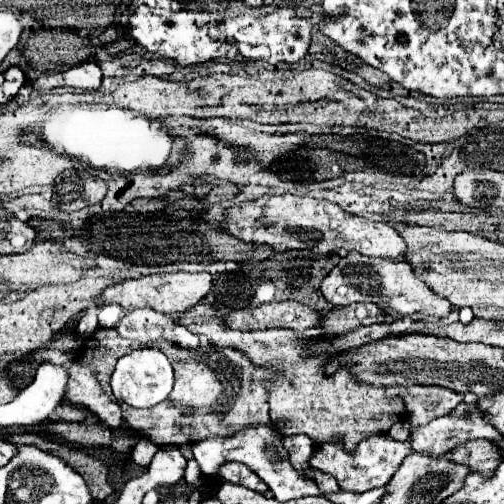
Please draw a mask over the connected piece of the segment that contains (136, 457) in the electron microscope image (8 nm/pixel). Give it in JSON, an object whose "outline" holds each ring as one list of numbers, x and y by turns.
{"outline":[[141,438,139,444,137,444,137,446,133,448,133,452,131,452,131,458,133,458,133,462,135,462,137,466,147,468,147,466,151,464,151,460,153,460,153,456,155,456,157,450,159,450,157,444,153,444,153,442,147,440,147,438]]}

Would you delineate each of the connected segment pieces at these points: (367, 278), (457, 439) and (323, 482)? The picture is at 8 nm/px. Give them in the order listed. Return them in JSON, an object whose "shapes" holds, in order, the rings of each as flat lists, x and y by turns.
{"shapes":[[[349,252,345,258,339,260,339,264,323,280,321,292,335,306,349,306,353,302,373,302,393,318,411,316,419,322,441,320,453,310,449,300,435,296,435,292,431,292,429,286,415,276,413,268,407,262,391,264,391,260,369,258,359,252]],[[459,404,459,408,455,408,455,412,449,412,447,416,435,418,431,420,431,424,419,426,413,434,411,434,411,446,415,452,425,454,425,456,445,456,449,454,447,450,453,450,459,444,465,444,467,440,477,440,477,438,485,438,485,440,499,440,503,438,495,428,491,428,491,424,487,424,487,420,483,420,483,412,479,414,479,408,475,408,475,404]],[[311,468,311,476,319,484,319,488,323,488,323,492,337,492,339,490,339,484,337,484,337,480,331,474,323,474,321,470]]]}

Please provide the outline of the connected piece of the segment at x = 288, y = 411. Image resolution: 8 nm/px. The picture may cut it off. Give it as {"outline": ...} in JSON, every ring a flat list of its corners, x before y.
{"outline":[[199,302,197,308,183,312,177,322,185,324,195,334,207,336,213,346,241,350,249,356,251,362,259,366,271,366,279,374,269,392,269,406,271,418,279,424,281,436,307,434,315,444,341,438,345,448,351,450,359,440,373,434,387,434,395,422,407,420,403,404,399,404,399,400,389,402,383,396,383,388,355,384,347,372,323,376,323,368,319,368,319,364,323,364,329,354,307,358,309,340,303,340,297,332,287,332,283,328,273,328,267,332,231,332,229,328,223,328,219,312,203,302]]}

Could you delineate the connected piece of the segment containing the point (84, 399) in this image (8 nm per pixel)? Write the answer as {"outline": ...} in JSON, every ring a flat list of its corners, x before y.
{"outline":[[69,364,67,368,69,380,65,386,65,398,69,398,71,404,81,404,95,412,101,422,105,422,111,428,117,428,121,424,121,408,109,400,109,396,101,390,95,374,89,366,81,364]]}

